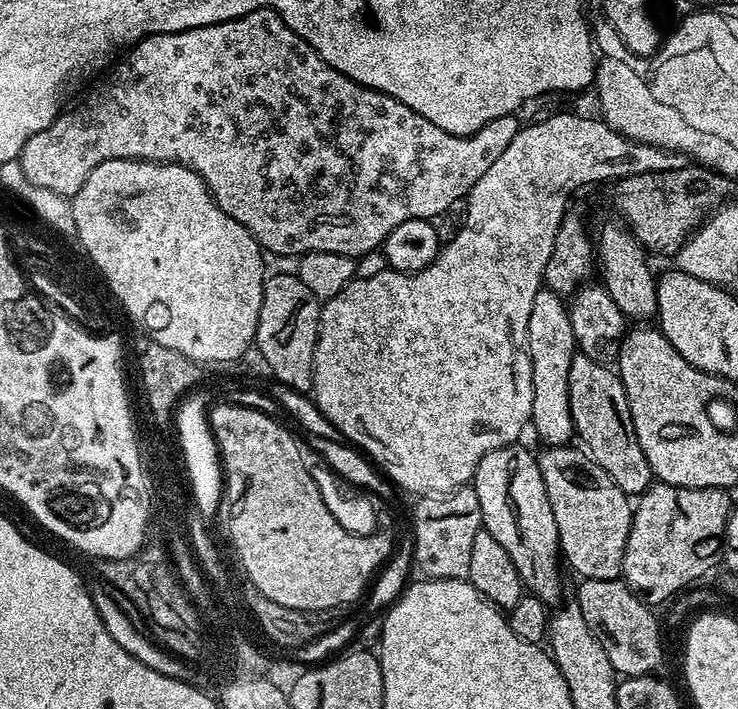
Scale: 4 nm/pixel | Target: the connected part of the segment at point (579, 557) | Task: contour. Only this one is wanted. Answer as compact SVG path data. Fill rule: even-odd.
M548 446L543 449L545 452L538 456L542 482L550 498L550 510L554 510L554 522L558 522L560 550L567 567L569 564L577 572L577 577L586 580L614 580L621 575L622 554L628 541L634 508L630 497L615 484L610 474L606 474L606 470L602 470L602 466L594 463L591 456L579 447L572 447Z

